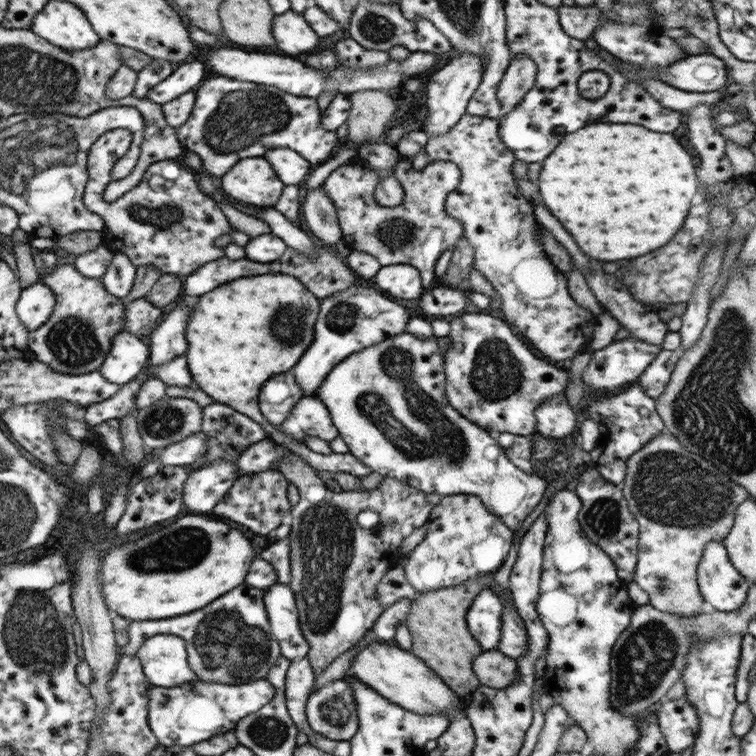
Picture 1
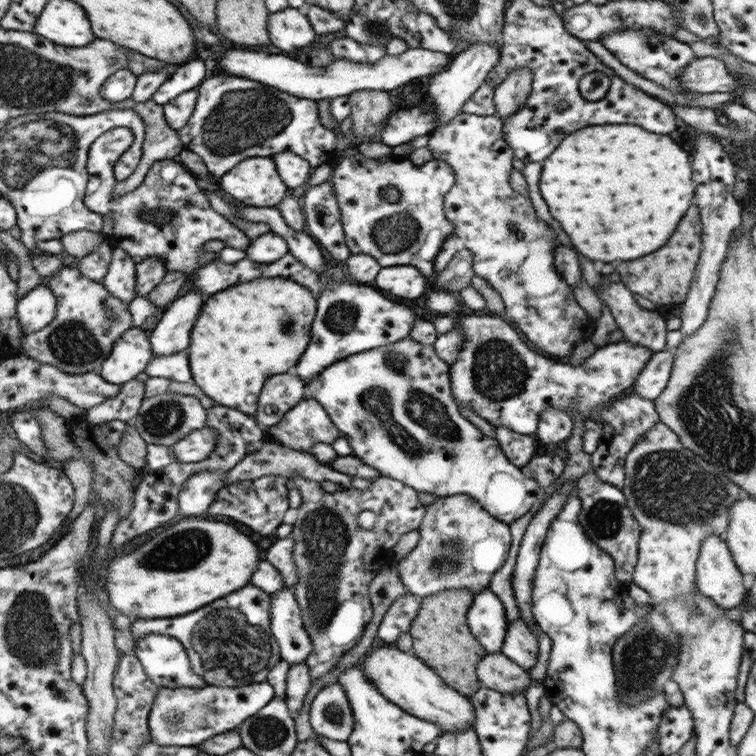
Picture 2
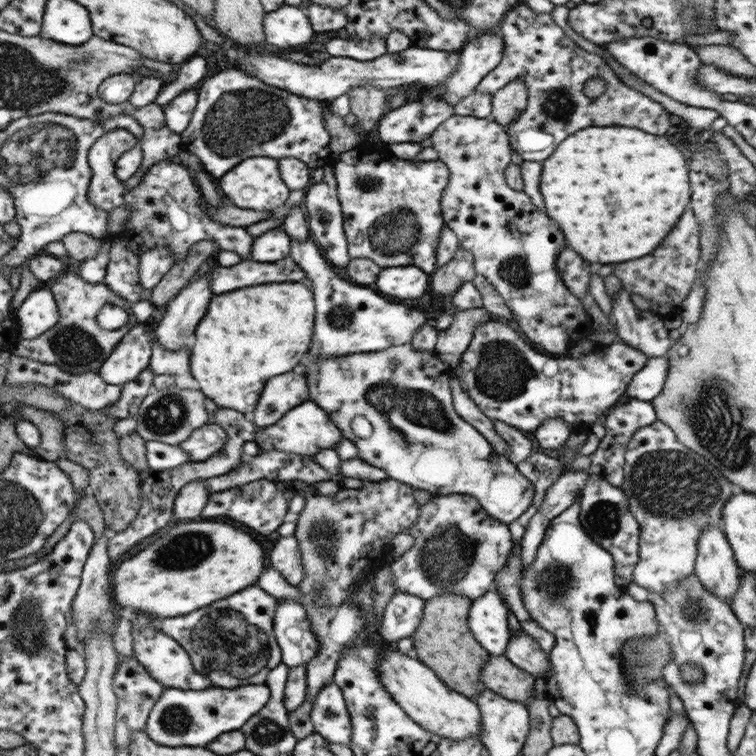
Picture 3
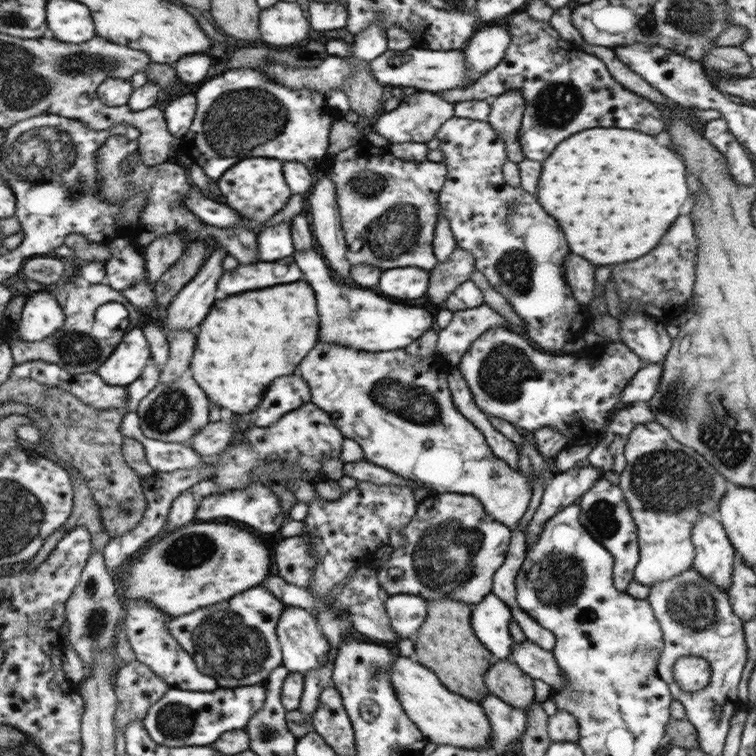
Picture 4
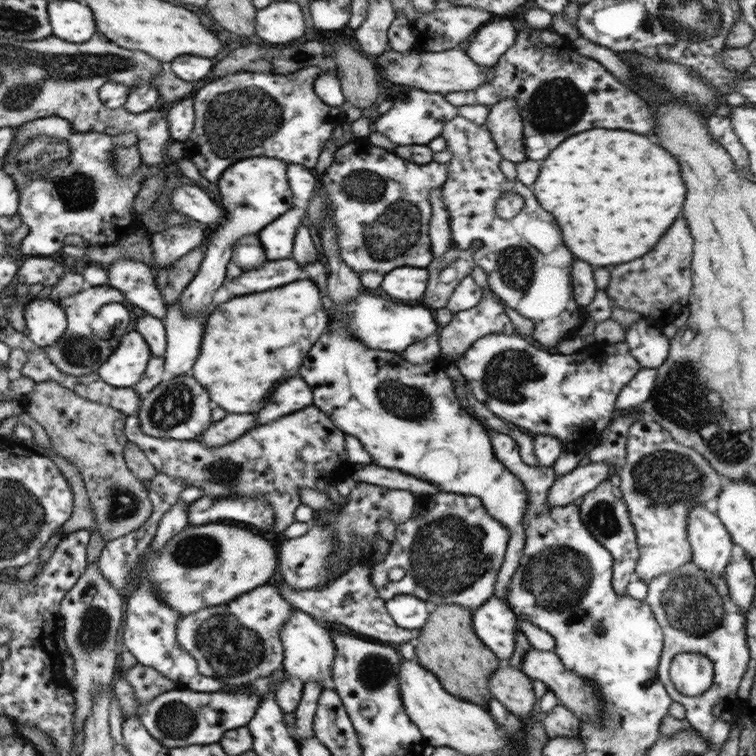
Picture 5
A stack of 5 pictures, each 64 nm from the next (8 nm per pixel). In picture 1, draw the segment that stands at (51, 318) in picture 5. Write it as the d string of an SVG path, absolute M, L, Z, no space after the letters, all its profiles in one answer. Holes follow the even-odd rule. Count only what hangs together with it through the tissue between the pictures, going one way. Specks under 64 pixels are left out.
M33 284L27 290L19 292L19 300L15 304L15 316L31 334L39 326L45 326L53 308L55 308L53 292L43 284Z

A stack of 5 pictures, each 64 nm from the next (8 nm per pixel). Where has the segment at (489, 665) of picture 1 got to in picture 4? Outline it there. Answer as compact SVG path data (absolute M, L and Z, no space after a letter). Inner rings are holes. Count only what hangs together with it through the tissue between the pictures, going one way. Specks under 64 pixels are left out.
M509 658L493 660L493 666L485 672L483 678L489 694L501 698L513 708L527 712L529 706L535 702L533 678L521 672Z

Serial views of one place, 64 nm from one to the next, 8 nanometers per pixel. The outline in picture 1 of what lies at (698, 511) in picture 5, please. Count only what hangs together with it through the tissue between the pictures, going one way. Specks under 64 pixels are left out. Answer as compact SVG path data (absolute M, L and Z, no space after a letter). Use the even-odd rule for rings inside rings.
M707 542L697 564L697 586L707 610L733 612L747 600L745 576L731 564L723 542Z

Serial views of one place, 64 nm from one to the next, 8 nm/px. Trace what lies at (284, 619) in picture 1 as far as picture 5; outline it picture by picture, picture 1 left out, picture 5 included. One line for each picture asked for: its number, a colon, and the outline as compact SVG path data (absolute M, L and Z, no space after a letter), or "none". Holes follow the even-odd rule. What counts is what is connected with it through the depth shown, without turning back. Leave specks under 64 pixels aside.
2: M283 588L271 594L269 620L271 634L279 644L281 660L285 660L289 666L305 662L313 650L313 644L303 628L301 608L291 588Z
3: M277 600L273 634L281 648L281 662L289 668L307 666L321 650L303 604L295 600Z
4: M297 606L285 608L285 612L277 624L277 640L279 640L281 656L283 656L281 666L285 666L289 672L301 672L305 676L307 672L317 670L327 664L327 656L331 650L329 640L323 636L315 616L303 608L297 608Z
5: M291 610L291 616L287 624L283 624L279 632L281 644L283 644L283 672L289 678L299 678L303 684L305 682L319 682L323 690L329 690L333 686L331 678L331 668L335 660L335 644L331 640L331 632L313 616L301 612L301 610Z

